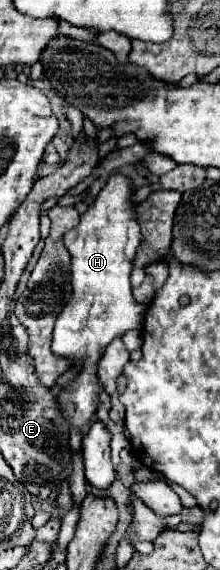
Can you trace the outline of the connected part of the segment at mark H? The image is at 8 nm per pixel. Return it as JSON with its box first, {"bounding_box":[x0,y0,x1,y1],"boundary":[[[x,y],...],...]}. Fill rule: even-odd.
{"bounding_box":[52,174,146,430],"boundary":[[[114,174],[88,212],[80,216],[80,224],[64,234],[64,244],[72,254],[72,298],[56,320],[52,350],[58,356],[72,358],[74,364],[82,362],[76,380],[58,394],[62,414],[66,414],[68,422],[78,430],[88,428],[98,408],[102,384],[96,376],[96,366],[102,350],[106,350],[116,336],[144,326],[146,306],[138,304],[130,292],[132,260],[142,242],[140,226],[134,218],[136,206],[130,202],[132,194],[132,182],[122,174]]]}

